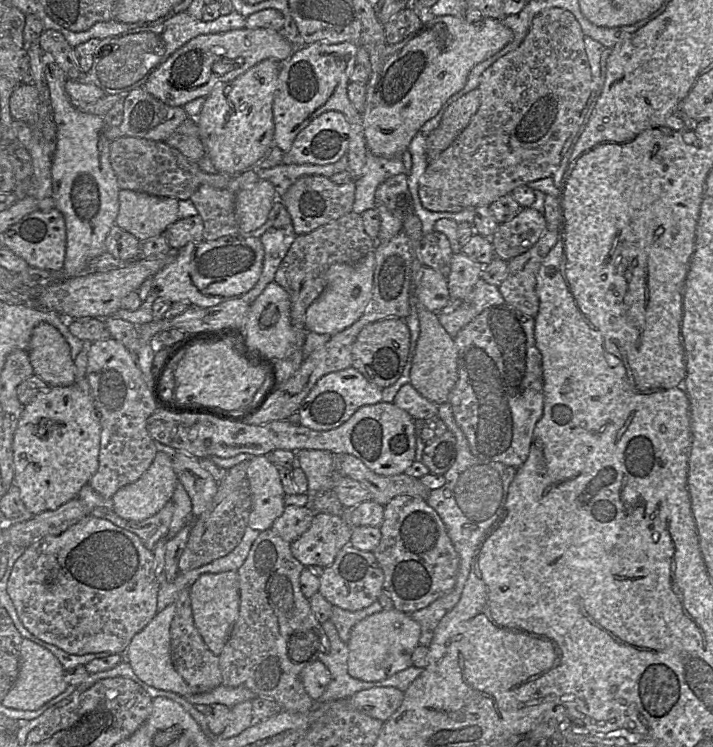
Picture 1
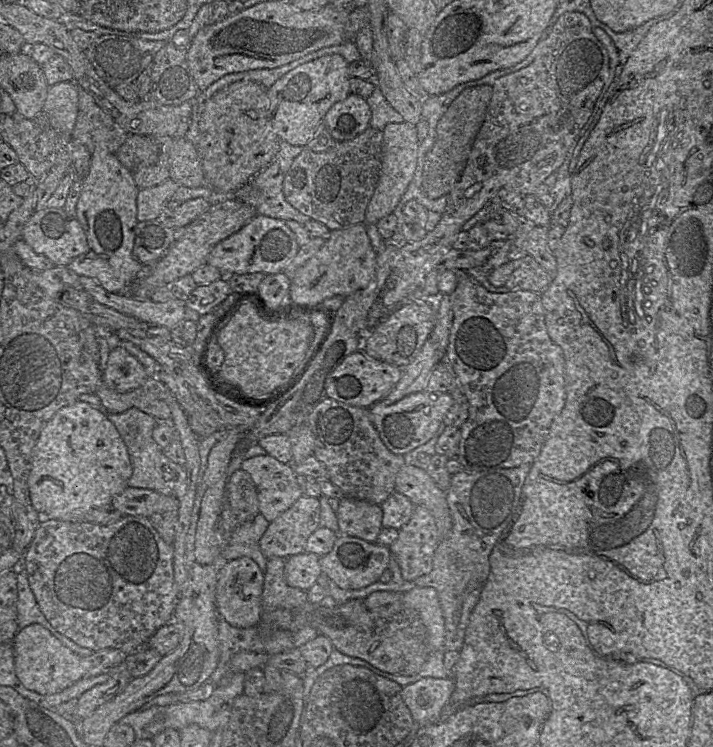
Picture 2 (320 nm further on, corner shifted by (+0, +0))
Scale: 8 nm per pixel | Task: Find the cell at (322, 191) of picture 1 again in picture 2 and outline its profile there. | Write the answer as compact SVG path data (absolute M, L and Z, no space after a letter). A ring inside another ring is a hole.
M368 127L354 139L337 142L325 152L314 152L305 146L284 176L283 193L286 200L302 214L327 226L330 231L366 224L366 210L379 179L382 144L383 130Z

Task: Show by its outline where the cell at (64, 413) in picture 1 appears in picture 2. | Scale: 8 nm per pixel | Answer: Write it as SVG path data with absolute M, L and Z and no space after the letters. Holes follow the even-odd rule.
M77 400L74 403L62 407L55 415L46 423L41 430L41 433L32 449L31 469L28 477L28 489L31 503L34 509L41 515L42 518L50 518L69 522L84 521L86 513L93 508L111 504L112 499L123 492L128 486L128 480L133 472L130 456L127 446L121 438L115 425L108 417L88 402Z

